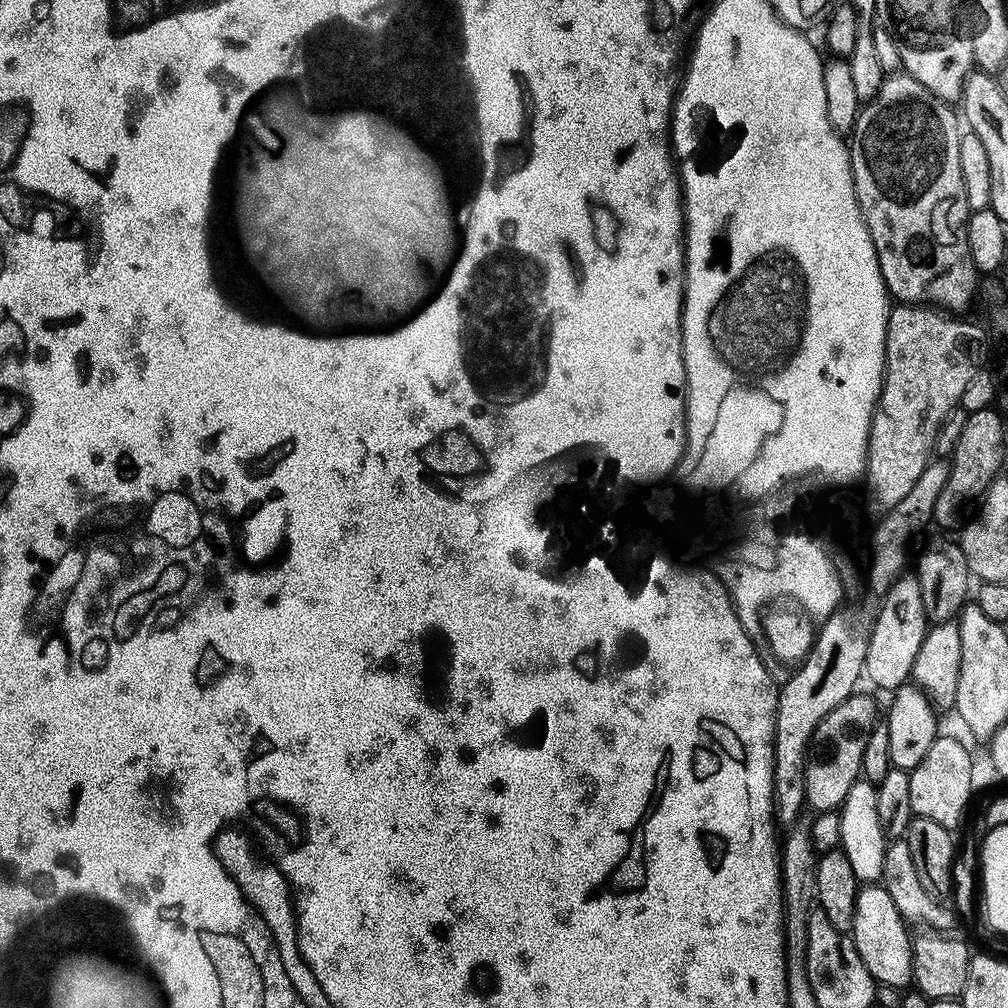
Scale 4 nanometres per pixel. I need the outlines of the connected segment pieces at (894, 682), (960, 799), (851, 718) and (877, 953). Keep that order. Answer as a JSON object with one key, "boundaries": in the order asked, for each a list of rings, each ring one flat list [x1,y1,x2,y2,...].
{"boundaries":[[[912,574,901,575,900,579,895,580,882,597,881,604,884,605,881,606,880,613,874,616,874,623,870,628,864,671,867,679,872,679,878,687,895,690,909,683,914,658,918,658,918,648,922,646,930,627,930,616,922,602,920,581]],[[937,735,922,762,908,772,908,781,913,813,938,822,938,826,956,830,968,808,968,799,972,796,972,756,956,737]],[[863,690,857,691,842,706,830,710,826,718,814,730,812,743,808,745,805,766,805,801,813,813,837,811,850,788,861,777,862,750,866,749,868,735,877,727,876,700]],[[869,883,857,891,850,935,858,954,862,954,862,962,866,962,866,970,870,970,877,985,885,984,904,990,913,983,913,937,908,936,906,925,898,906,894,906,894,898,890,898,888,891,879,883]]]}

